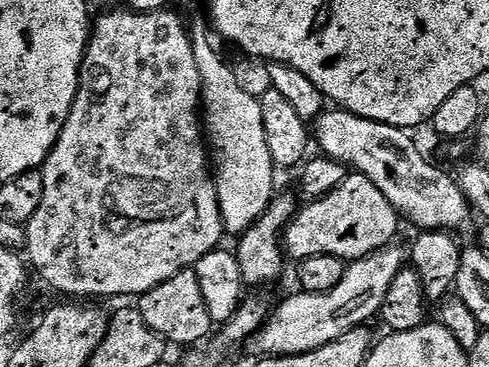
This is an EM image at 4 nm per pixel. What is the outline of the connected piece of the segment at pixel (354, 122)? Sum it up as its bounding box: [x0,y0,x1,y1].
[313,110,473,230]

